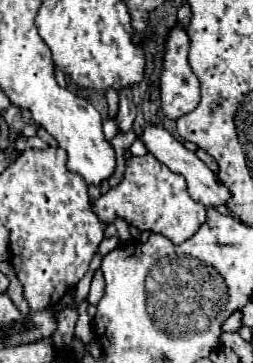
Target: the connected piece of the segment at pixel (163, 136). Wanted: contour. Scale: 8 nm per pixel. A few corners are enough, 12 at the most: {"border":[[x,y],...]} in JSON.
{"border":[[161,126],[141,140],[155,158],[187,180],[203,206],[225,206],[229,188],[195,152]]}

